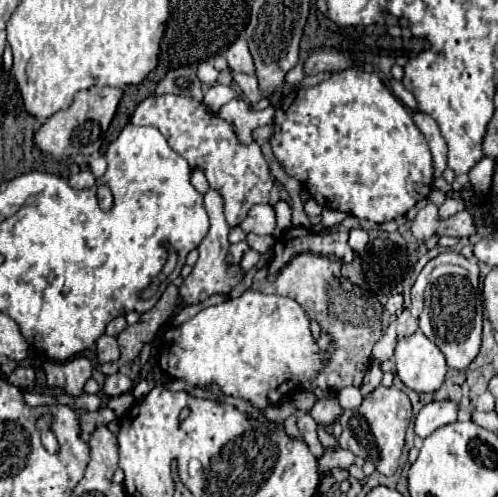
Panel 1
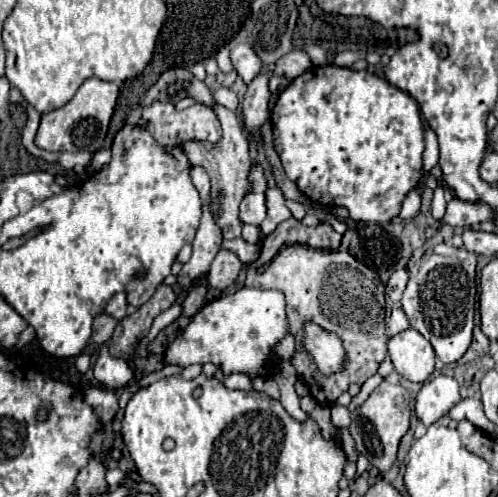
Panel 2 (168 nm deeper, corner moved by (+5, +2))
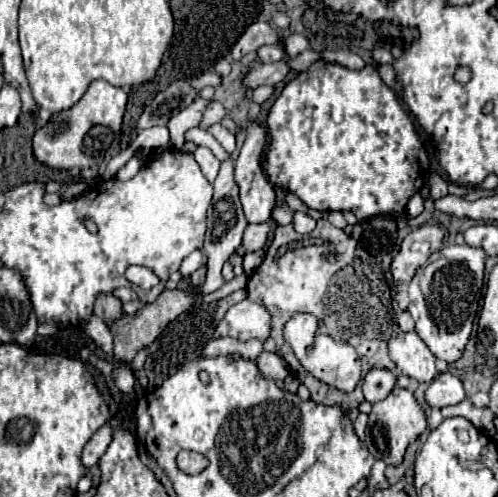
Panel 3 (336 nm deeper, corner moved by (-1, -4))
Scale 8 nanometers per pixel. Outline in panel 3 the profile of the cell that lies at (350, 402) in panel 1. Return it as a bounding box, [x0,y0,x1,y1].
[364,369,396,403]

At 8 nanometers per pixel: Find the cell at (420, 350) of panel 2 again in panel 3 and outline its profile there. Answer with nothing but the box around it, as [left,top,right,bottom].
[388,333,436,383]

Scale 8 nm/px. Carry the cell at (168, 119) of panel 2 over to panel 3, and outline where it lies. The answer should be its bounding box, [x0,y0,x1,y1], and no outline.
[208,123,236,153]

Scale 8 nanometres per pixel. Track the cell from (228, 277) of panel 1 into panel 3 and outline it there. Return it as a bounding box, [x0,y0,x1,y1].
[194,147,220,181]

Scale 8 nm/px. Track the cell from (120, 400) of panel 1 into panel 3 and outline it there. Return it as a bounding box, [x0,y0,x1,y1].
[82,423,112,469]

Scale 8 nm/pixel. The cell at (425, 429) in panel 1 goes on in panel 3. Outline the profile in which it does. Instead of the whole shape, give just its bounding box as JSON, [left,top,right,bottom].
[426,373,464,409]

